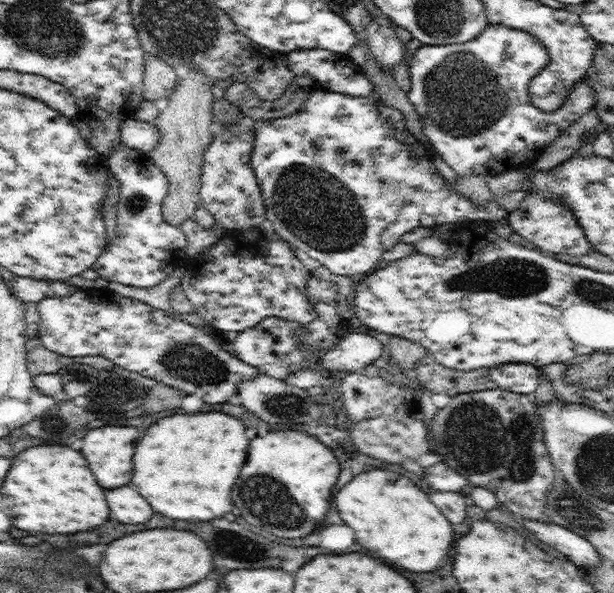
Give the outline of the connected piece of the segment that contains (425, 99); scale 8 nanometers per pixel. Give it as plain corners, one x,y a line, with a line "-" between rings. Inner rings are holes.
488,24
484,32
476,36
476,38
466,43
456,43
456,45
438,45
438,47
430,47
421,45
418,50
412,56
412,60
408,62
409,74
411,76
412,88
410,91
410,100
414,104
420,119
423,121
423,130
428,137
429,142
432,144
433,151
438,157
442,158
457,175
484,175
495,176
511,170
526,169
532,167
535,163
535,159
543,153
543,151
551,144
551,141
557,139
557,137
570,127
577,119
580,119
581,115
584,115
589,109
592,109
596,105
597,92
594,92
586,78
579,79
574,88
572,88
568,100
556,111
542,111
534,107
528,97
528,87
532,78
535,78
540,71
546,68
549,63
549,56
547,55
546,48
540,43
538,38
534,38
532,34
526,31
514,30
508,26
502,26
502,24

